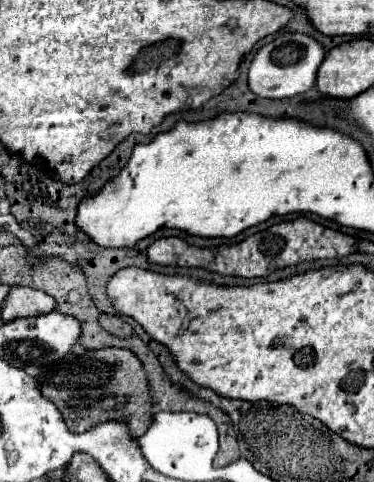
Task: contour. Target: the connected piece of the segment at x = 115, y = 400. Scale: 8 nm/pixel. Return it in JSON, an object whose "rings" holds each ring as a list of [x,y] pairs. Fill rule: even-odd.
{"rings":[[[122,348],[86,350],[82,356],[66,356],[46,366],[36,378],[42,396],[52,400],[70,432],[86,432],[106,420],[126,422],[130,436],[138,438],[152,422],[152,398],[142,362]]]}

